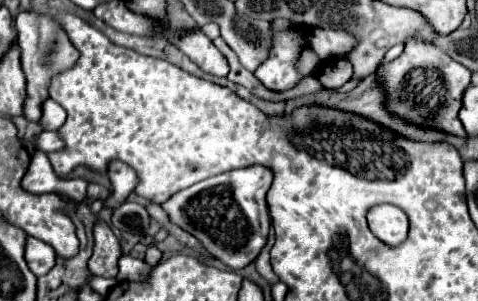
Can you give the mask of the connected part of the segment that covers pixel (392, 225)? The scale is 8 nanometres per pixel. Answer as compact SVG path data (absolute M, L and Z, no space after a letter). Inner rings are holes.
M379 204L367 212L371 232L385 244L397 246L407 238L409 220L403 210L391 204Z

